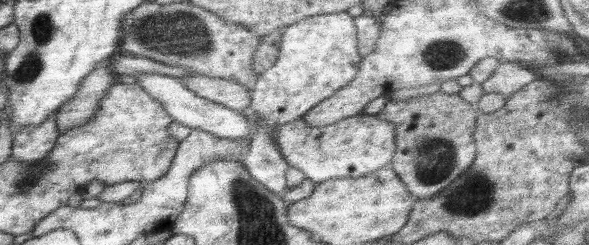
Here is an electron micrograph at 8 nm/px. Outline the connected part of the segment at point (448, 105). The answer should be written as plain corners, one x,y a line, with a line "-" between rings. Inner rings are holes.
442,91
404,101
388,101
376,114
378,119
396,126
394,144
397,151
389,167
398,173
415,200
438,196
472,166
477,153
472,136
477,116
473,102

